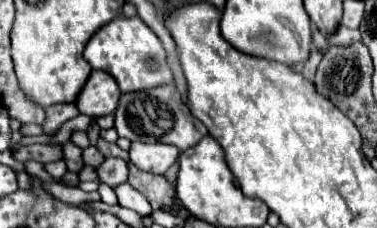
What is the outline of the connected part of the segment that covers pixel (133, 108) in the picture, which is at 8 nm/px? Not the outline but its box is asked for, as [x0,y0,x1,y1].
[115,85,207,151]

